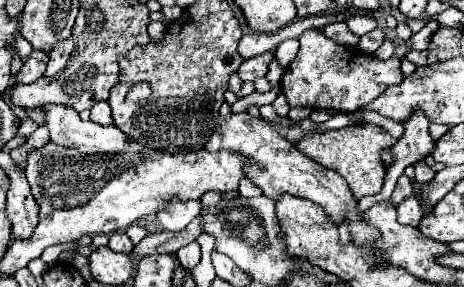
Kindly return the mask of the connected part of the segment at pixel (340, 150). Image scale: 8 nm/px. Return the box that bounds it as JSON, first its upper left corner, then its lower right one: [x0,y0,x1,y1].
[295,124,395,198]

